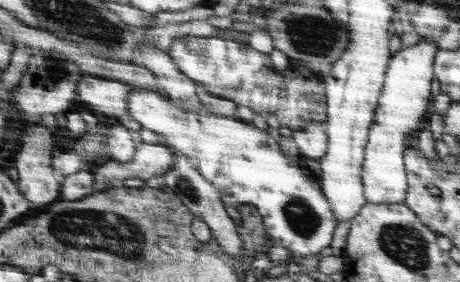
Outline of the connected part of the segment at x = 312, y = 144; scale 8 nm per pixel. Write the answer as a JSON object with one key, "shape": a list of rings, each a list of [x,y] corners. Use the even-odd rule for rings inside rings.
{"shape":[[[309,122],[308,125],[293,131],[292,138],[301,150],[303,158],[320,160],[324,157],[327,151],[326,122]]]}

